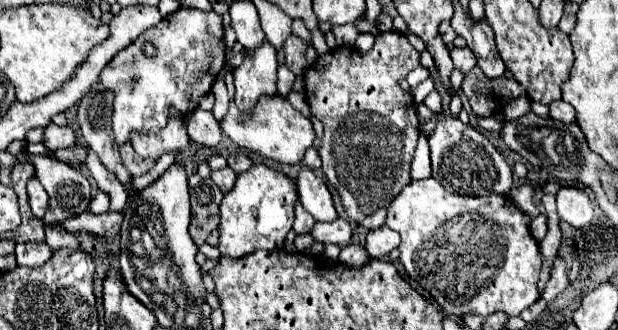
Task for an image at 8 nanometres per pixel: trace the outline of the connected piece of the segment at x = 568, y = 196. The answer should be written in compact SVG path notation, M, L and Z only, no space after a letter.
M561 186L557 192L557 212L559 218L575 226L577 230L583 230L593 220L593 204L589 200L589 194L581 188L573 186Z

